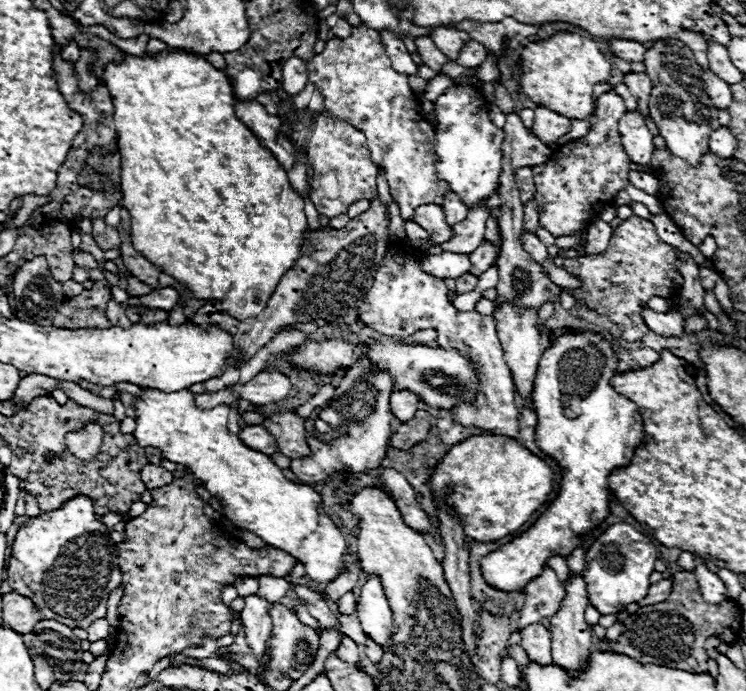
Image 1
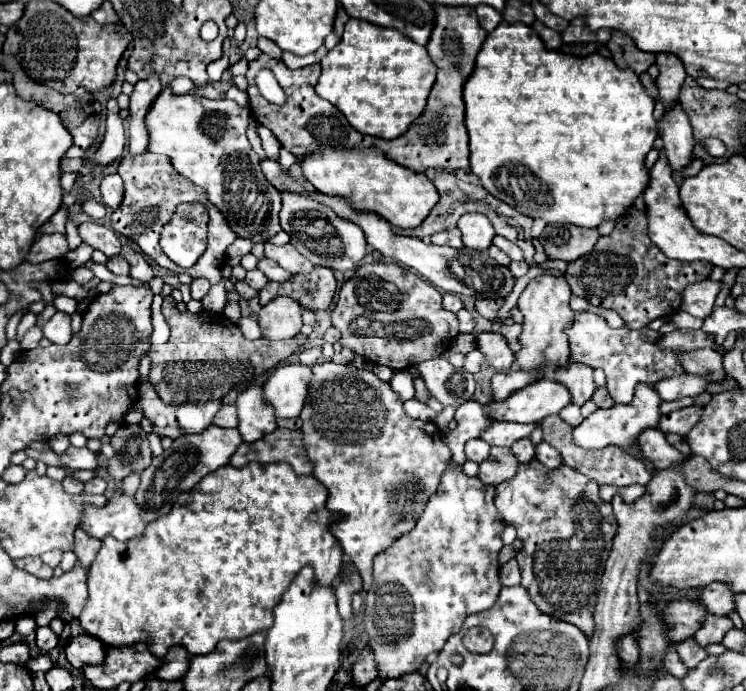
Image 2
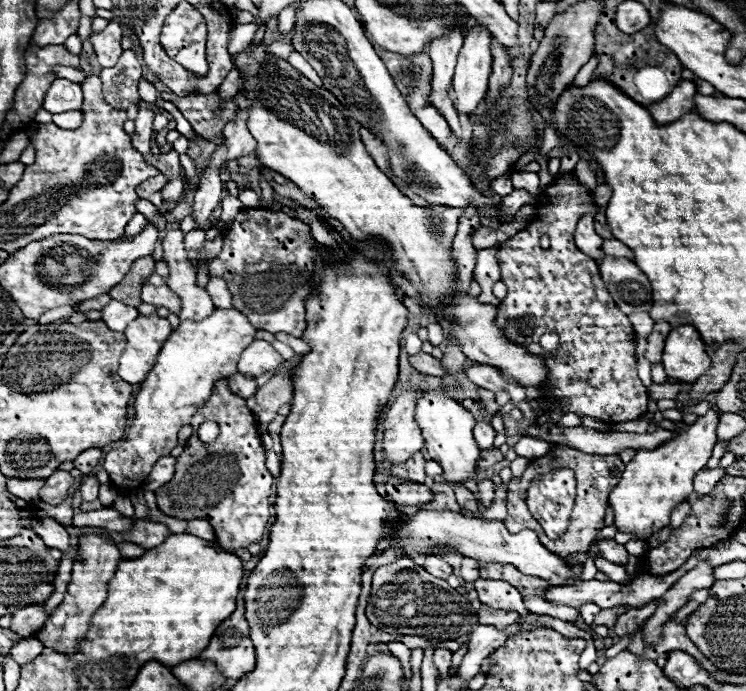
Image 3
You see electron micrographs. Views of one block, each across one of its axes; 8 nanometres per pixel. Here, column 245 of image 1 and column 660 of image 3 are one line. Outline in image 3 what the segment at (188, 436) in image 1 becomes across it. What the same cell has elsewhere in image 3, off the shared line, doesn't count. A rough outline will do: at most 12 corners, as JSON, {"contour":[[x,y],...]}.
{"contour":[[710,408],[636,450],[608,500],[618,532],[670,524],[718,442]]}

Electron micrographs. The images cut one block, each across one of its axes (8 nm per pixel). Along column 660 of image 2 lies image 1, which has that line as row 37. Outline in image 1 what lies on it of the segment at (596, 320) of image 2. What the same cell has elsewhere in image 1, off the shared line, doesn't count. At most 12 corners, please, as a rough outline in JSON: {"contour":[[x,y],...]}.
{"contour":[[378,30],[308,64],[324,108],[366,134],[404,220],[450,186],[434,128]]}

